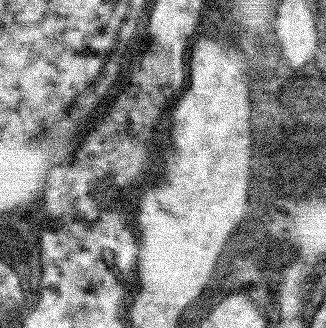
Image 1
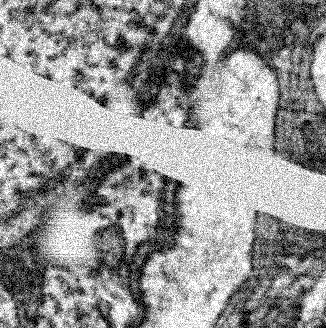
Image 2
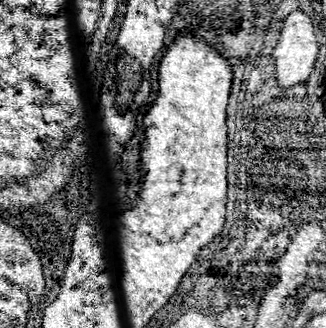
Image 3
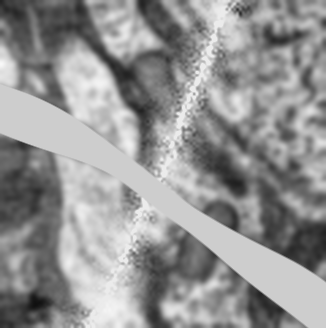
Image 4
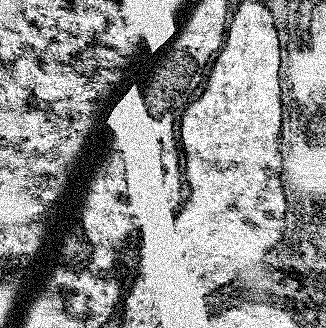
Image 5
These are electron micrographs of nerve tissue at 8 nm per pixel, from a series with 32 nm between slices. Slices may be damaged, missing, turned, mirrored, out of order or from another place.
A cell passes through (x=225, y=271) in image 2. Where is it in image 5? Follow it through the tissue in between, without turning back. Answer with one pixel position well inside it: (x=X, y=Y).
(x=227, y=130)

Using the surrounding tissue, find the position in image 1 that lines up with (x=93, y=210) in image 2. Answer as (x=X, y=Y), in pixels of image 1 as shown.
(x=84, y=164)

